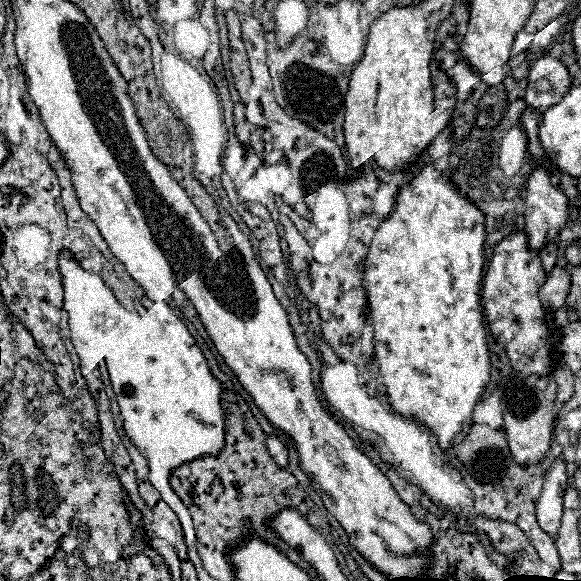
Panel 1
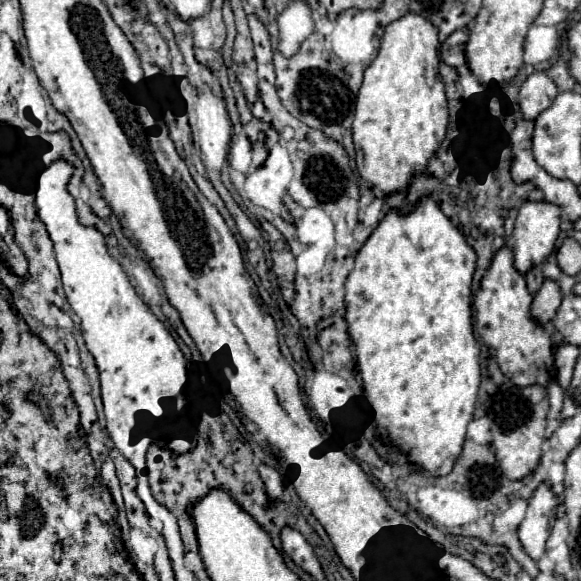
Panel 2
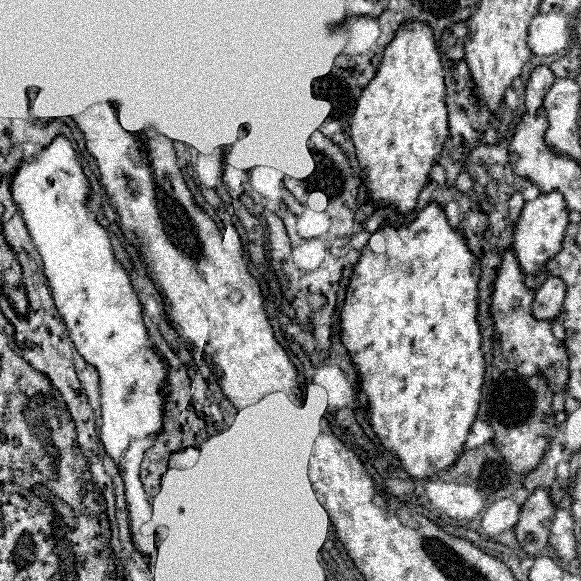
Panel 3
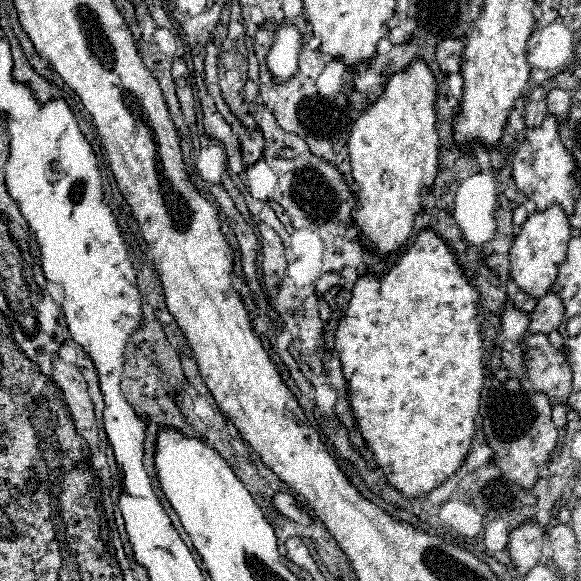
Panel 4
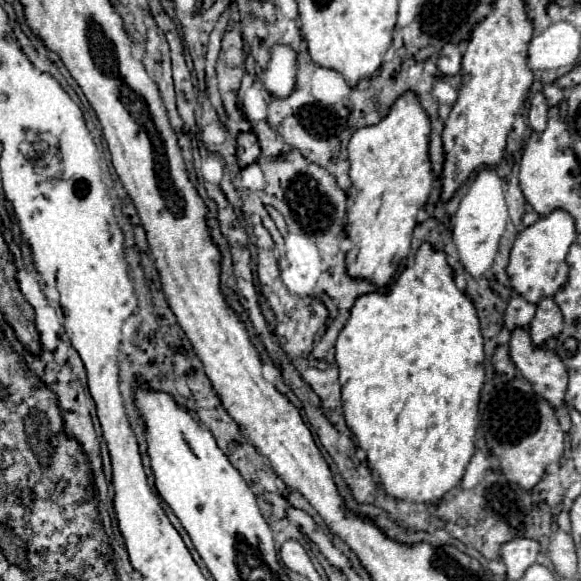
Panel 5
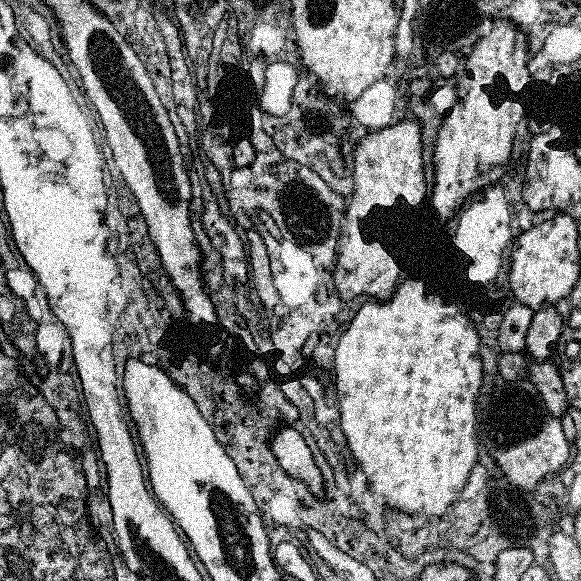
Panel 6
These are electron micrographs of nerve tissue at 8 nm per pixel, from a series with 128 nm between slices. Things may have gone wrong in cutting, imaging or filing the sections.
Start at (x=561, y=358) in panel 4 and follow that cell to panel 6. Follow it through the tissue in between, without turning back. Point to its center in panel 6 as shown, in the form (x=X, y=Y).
(x=547, y=377)

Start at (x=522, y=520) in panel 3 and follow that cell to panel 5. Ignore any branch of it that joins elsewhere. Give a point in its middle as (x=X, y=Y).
(x=518, y=554)

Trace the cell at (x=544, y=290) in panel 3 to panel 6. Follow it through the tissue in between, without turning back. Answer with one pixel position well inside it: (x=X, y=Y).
(x=543, y=335)

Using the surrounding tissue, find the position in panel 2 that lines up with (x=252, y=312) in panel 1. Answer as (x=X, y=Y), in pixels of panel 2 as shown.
(x=241, y=321)

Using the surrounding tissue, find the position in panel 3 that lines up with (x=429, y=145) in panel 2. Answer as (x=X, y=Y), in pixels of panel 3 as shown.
(x=431, y=134)

